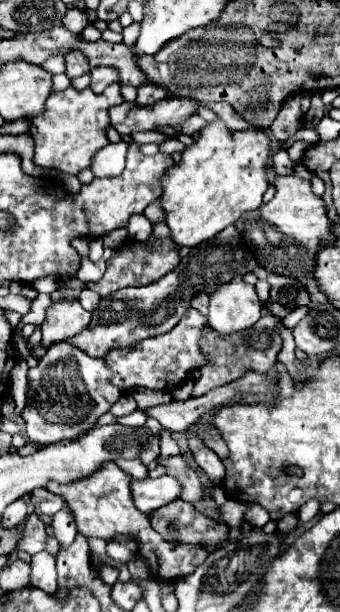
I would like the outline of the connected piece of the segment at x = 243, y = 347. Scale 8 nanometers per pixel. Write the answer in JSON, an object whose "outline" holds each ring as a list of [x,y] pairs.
{"outline":[[[268,312],[252,328],[248,328],[244,332],[230,334],[230,336],[224,336],[220,332],[212,330],[210,326],[204,326],[202,338],[200,338],[200,350],[206,356],[206,364],[200,368],[202,378],[194,384],[192,396],[200,396],[200,394],[210,392],[216,386],[224,386],[228,382],[234,382],[248,372],[262,372],[262,374],[268,372],[268,368],[276,362],[278,352],[282,350],[282,338],[276,332],[274,320],[276,318]]]}

